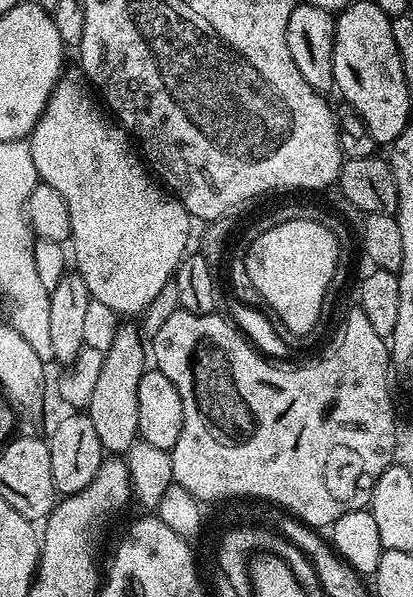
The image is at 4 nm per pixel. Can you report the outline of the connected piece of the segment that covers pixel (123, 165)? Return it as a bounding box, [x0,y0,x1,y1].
[28,74,194,318]

